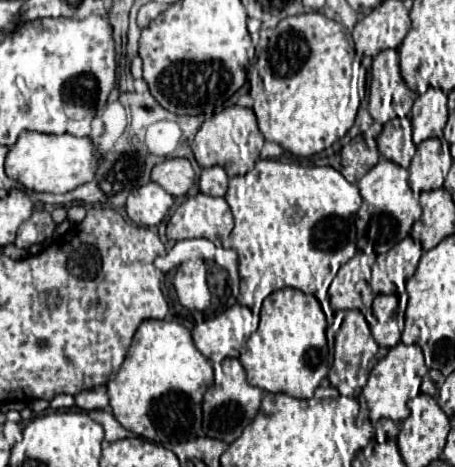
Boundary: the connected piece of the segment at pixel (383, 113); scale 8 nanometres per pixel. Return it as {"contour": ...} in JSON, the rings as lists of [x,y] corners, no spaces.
{"contour":[[[396,49],[383,50],[373,58],[373,78],[369,88],[369,114],[375,122],[385,124],[395,116],[391,96],[401,82],[399,54]]]}

